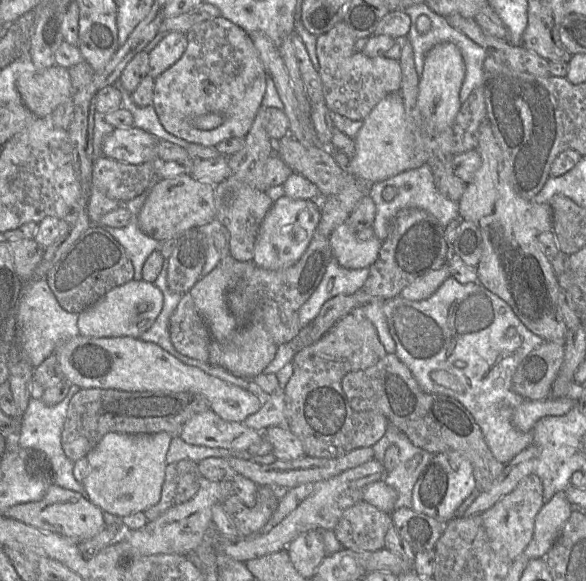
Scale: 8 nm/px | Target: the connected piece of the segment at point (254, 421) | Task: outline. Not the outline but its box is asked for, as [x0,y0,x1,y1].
[243,389,287,432]

